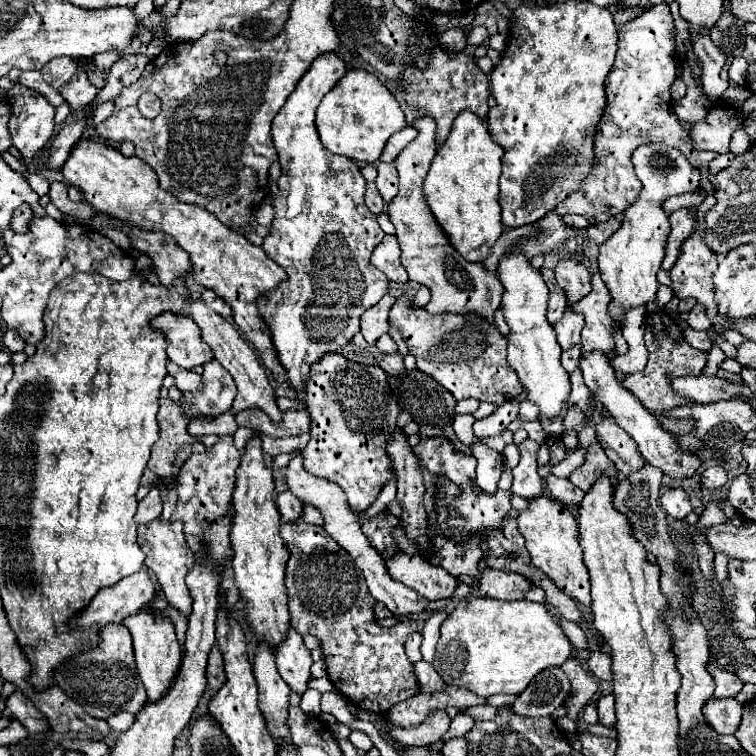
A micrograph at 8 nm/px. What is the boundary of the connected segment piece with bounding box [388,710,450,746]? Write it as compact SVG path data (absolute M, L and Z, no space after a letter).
M442 710L442 712L434 712L434 716L426 718L426 722L422 722L418 728L388 726L388 732L402 746L426 746L426 744L438 742L448 732L448 728L450 728L450 718Z

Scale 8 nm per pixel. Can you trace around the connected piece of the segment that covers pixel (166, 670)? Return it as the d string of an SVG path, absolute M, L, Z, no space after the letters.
M142 610L136 612L134 616L126 618L122 624L132 634L136 668L138 668L138 676L146 688L148 700L158 702L158 700L162 700L162 696L166 696L166 692L174 684L174 676L178 676L180 664L182 664L182 650L176 640L174 626L170 624L170 620L162 620L162 616L154 616L152 612L142 612Z

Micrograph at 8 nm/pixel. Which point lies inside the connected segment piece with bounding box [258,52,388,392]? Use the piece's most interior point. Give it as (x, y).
(322, 234)

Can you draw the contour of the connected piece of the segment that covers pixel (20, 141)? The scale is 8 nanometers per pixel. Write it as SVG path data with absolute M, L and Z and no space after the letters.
M14 84L6 96L12 106L8 122L12 146L20 150L22 160L32 160L36 152L48 144L54 132L56 106L52 106L40 92L22 84Z

